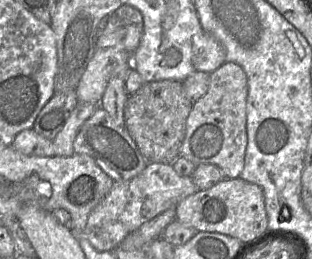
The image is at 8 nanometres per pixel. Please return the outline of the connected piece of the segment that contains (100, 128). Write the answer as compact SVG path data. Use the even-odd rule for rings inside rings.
M98 105L94 113L81 126L74 140L73 149L74 154L88 155L94 158L97 164L113 179L113 181L130 180L139 175L148 164L130 136L126 126L116 124L109 113L100 105Z

